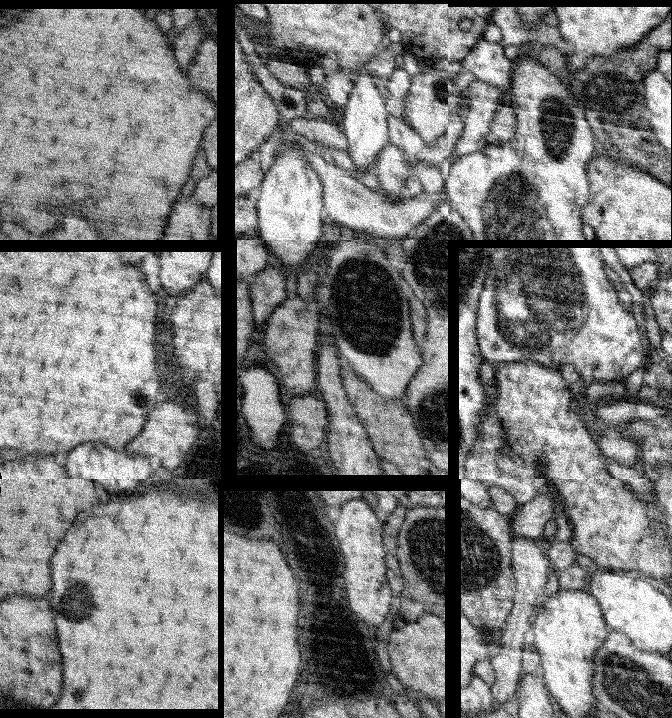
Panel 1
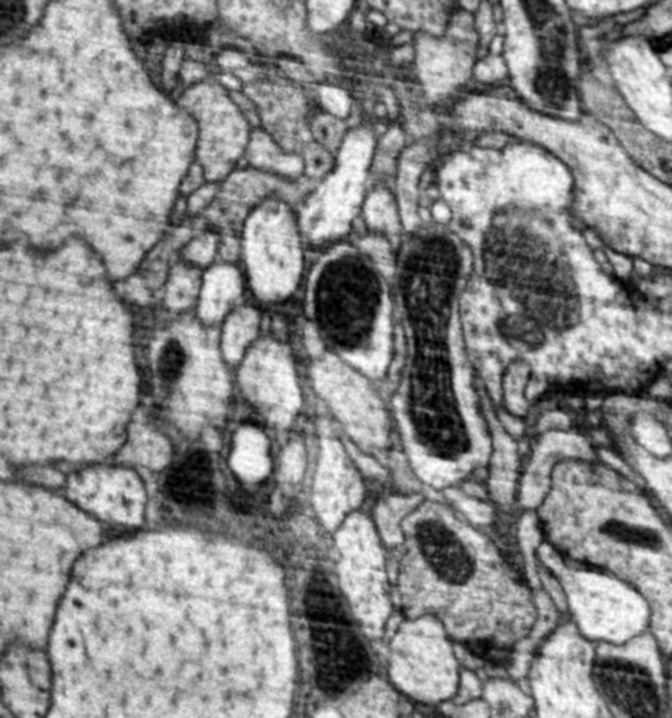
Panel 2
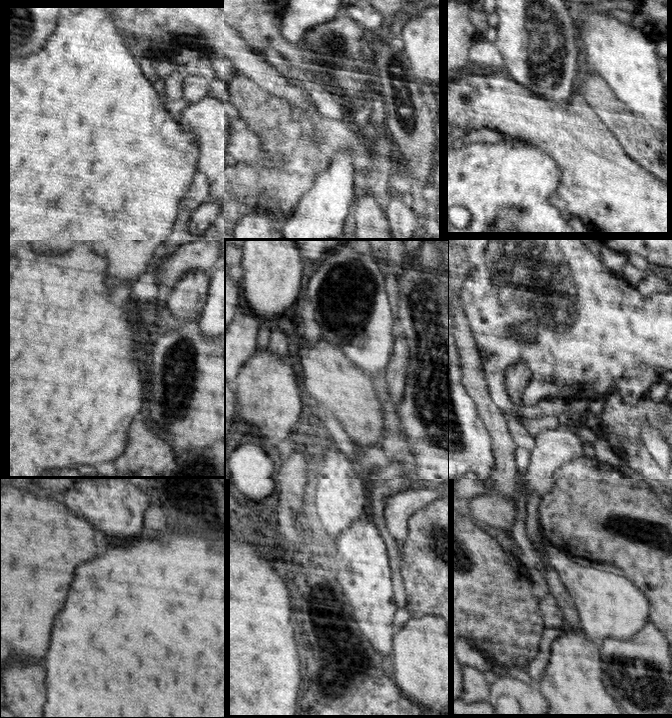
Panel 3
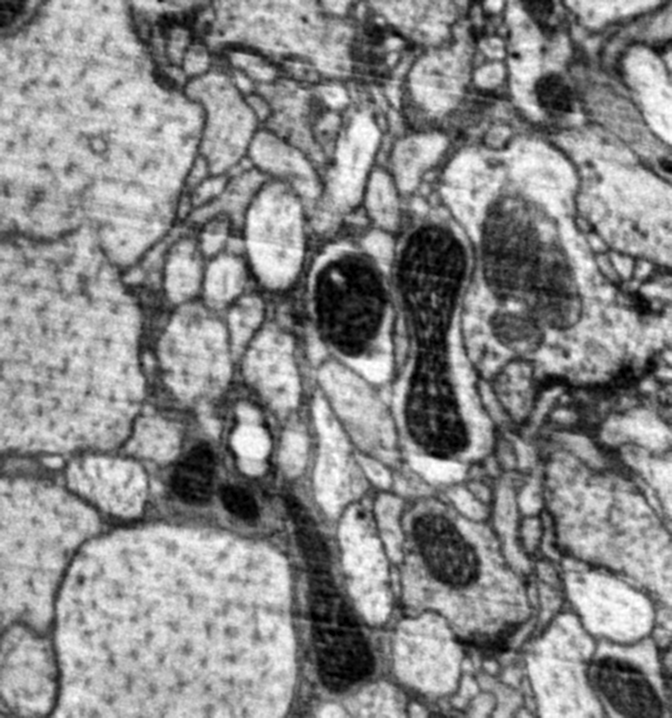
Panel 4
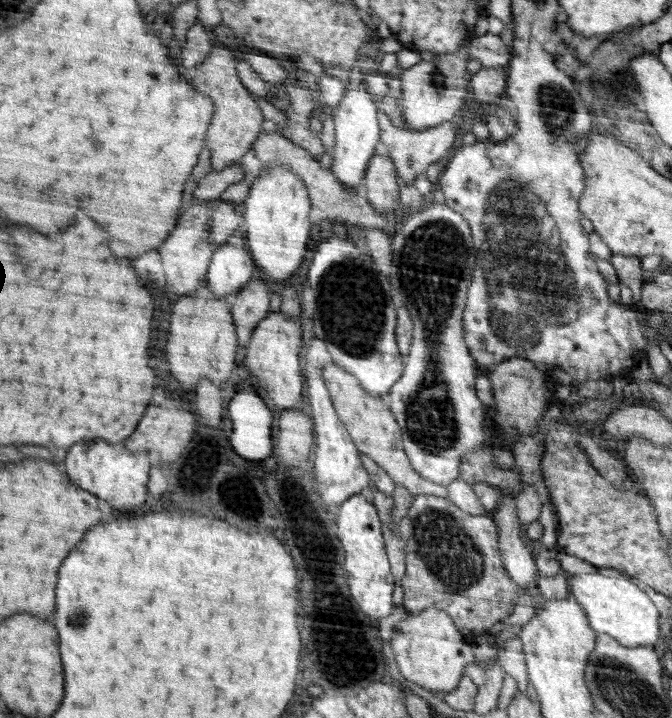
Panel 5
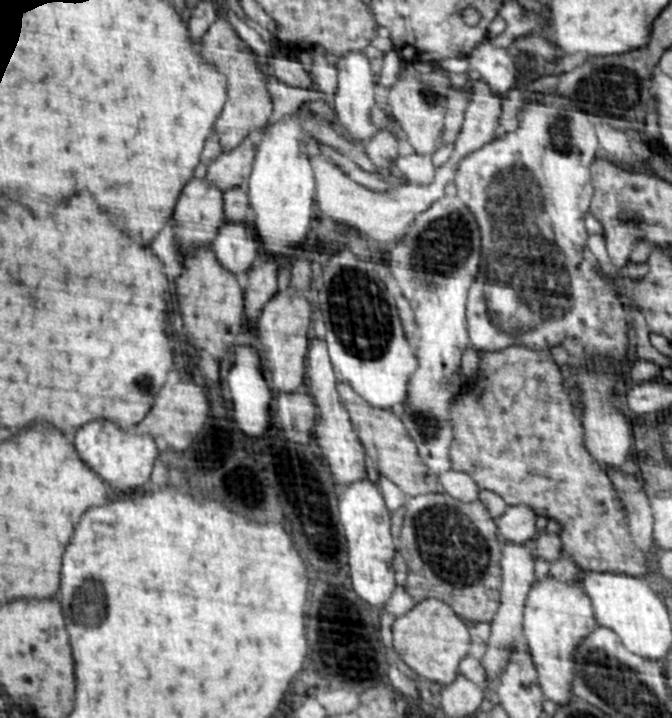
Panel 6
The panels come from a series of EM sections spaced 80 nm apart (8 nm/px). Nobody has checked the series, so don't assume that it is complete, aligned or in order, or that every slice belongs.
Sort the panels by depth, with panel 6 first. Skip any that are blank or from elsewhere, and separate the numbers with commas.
6, 1, 5, 4, 2, 3

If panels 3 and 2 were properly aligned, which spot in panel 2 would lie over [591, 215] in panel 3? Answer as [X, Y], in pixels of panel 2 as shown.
[597, 223]

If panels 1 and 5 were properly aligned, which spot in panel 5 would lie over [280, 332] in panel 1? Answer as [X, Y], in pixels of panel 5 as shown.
[268, 336]

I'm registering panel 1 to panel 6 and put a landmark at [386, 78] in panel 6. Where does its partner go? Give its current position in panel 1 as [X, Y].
[397, 82]

